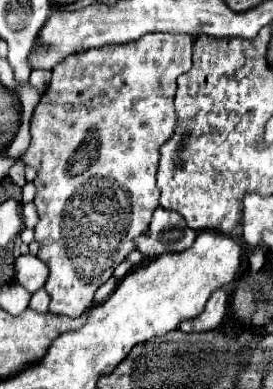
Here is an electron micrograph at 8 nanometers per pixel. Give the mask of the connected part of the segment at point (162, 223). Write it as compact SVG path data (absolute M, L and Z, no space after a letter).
M157 208L153 214L149 236L143 234L137 238L137 250L145 256L161 256L165 252L181 252L189 248L197 238L197 232L191 230L183 218L175 212Z

